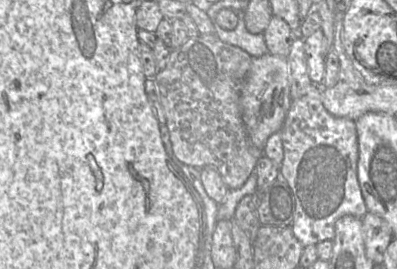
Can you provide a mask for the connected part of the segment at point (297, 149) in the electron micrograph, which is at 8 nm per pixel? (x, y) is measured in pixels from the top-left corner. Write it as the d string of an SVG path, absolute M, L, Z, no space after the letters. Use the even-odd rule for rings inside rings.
M314 84L312 85L312 89L308 91L307 94L297 100L293 100L284 120L283 126L279 131L281 134L284 151L283 161L278 166L280 178L282 178L287 183L296 198L295 216L290 227L295 237L302 243L304 247L309 245L316 245L317 243L326 240L332 240L335 236L335 222L339 218L345 215L351 215L361 219L368 212L357 177L359 148L355 120L345 117L336 117L330 114L322 103L322 90L322 86Z

